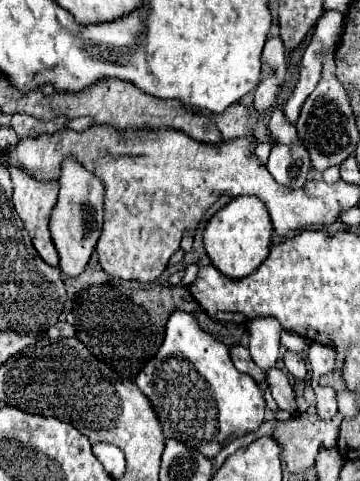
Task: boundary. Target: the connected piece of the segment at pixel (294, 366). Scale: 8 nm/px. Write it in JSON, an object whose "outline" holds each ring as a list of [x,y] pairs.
{"outline":[[[288,351],[288,353],[284,355],[284,365],[286,365],[286,369],[288,369],[296,379],[304,379],[306,373],[308,373],[308,369],[306,369],[306,361],[302,359],[300,353],[292,353],[292,351]]]}

